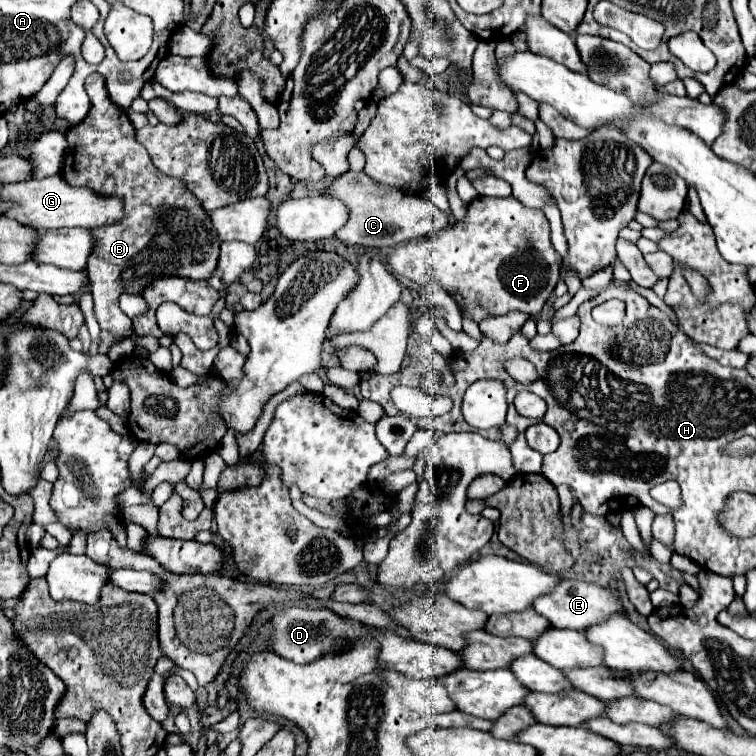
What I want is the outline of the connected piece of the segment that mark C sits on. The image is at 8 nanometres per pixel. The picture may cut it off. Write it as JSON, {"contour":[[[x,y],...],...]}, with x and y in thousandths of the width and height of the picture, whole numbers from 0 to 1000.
{"contour":[[[458,228],[442,241],[431,243],[423,257],[439,257],[450,262],[460,272],[460,294],[444,307],[444,315],[460,320],[466,325],[484,325],[484,328],[513,328],[545,315],[558,315],[582,307],[593,299],[593,286],[561,259],[542,259],[529,251],[513,251],[497,246],[481,228]]]}

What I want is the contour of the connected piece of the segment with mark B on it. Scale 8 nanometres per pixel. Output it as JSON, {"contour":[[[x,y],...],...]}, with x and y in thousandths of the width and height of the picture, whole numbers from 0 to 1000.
{"contour":[[[119,98],[114,103],[114,122],[119,127],[122,140],[116,153],[87,175],[90,196],[82,220],[82,233],[93,246],[116,246],[132,259],[159,259],[159,265],[164,267],[164,286],[159,294],[148,299],[122,302],[122,315],[127,315],[127,331],[122,331],[122,341],[116,341],[116,352],[114,352],[114,362],[119,368],[119,378],[124,389],[124,415],[130,429],[135,437],[148,437],[148,442],[159,442],[159,439],[169,439],[175,431],[175,423],[164,418],[156,407],[156,392],[167,386],[164,378],[193,378],[196,370],[220,362],[272,370],[286,357],[291,315],[275,283],[265,275],[265,267],[243,246],[243,241],[212,230],[212,225],[201,217],[193,196],[177,185],[180,172],[169,151],[143,130],[143,119],[138,114],[135,98]]]}

